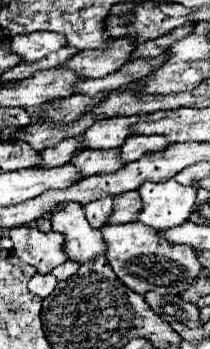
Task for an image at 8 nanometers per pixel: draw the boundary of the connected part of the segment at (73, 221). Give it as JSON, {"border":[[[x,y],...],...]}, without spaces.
{"border":[[[76,203],[64,205],[64,209],[56,209],[56,213],[50,213],[52,231],[58,231],[64,235],[64,251],[70,259],[76,263],[86,263],[96,255],[104,255],[104,239],[98,229],[92,229],[86,221],[84,209]]]}

